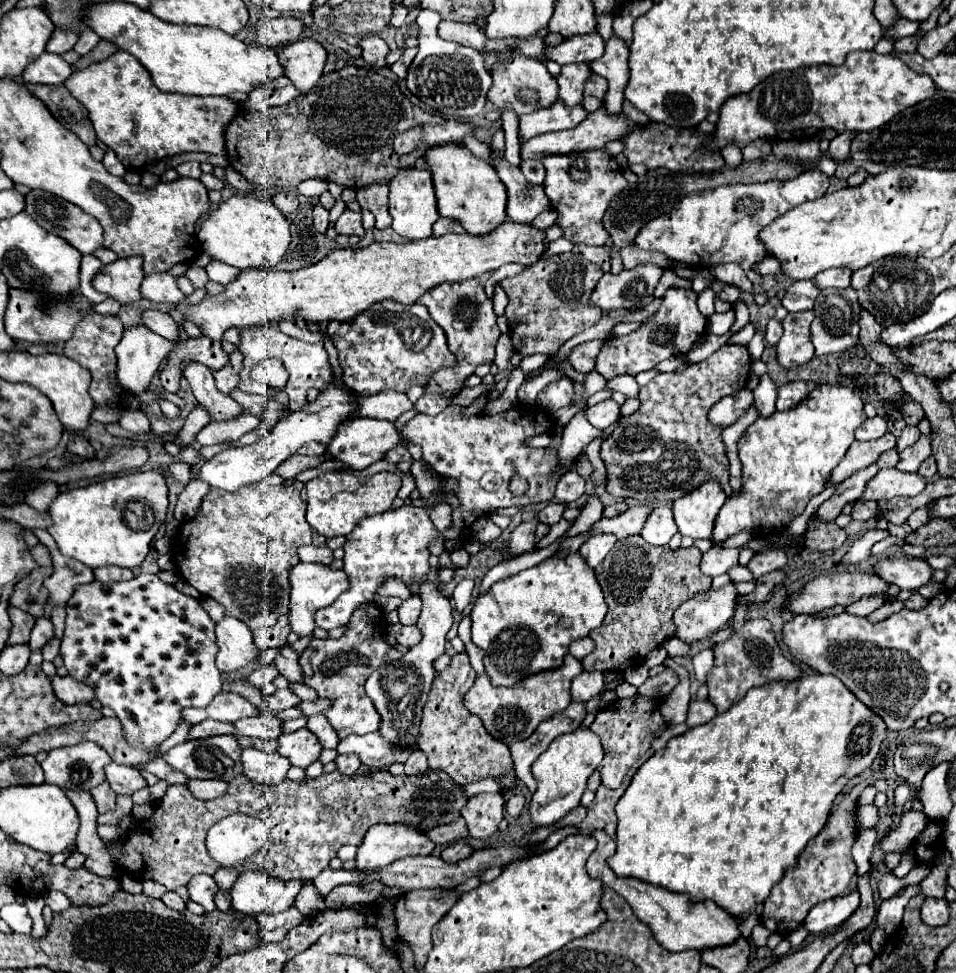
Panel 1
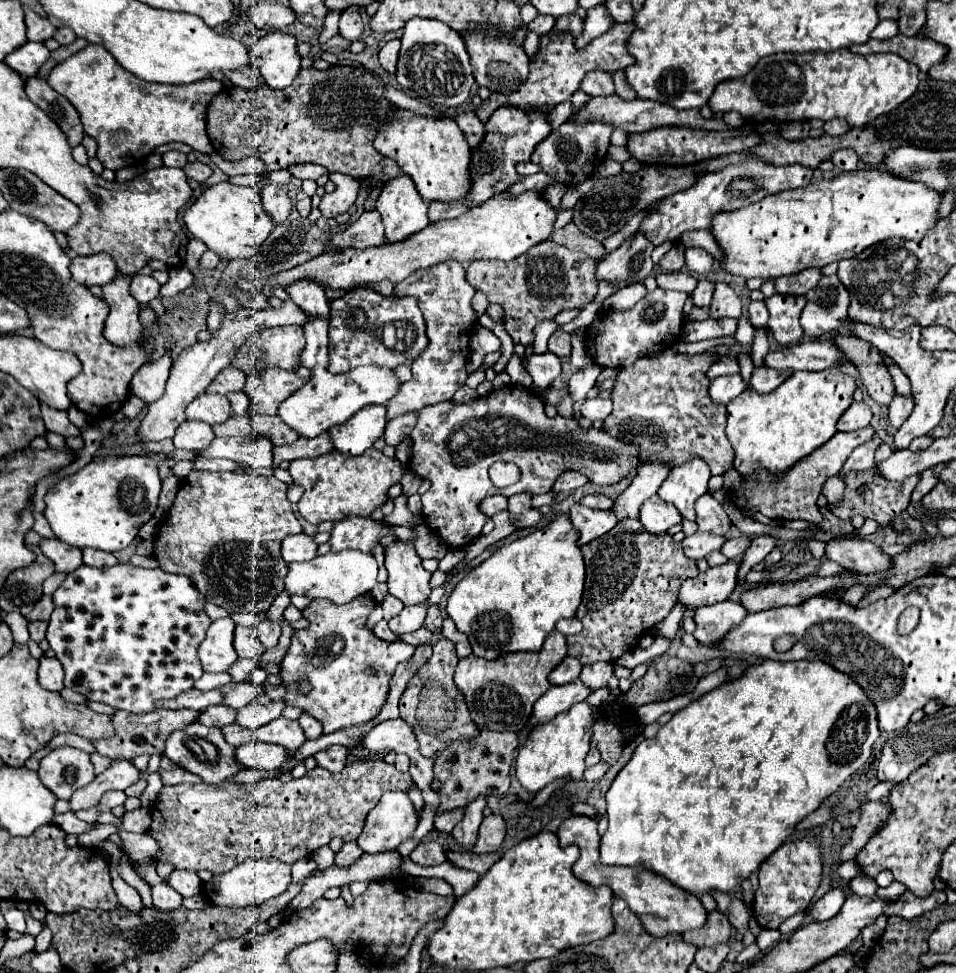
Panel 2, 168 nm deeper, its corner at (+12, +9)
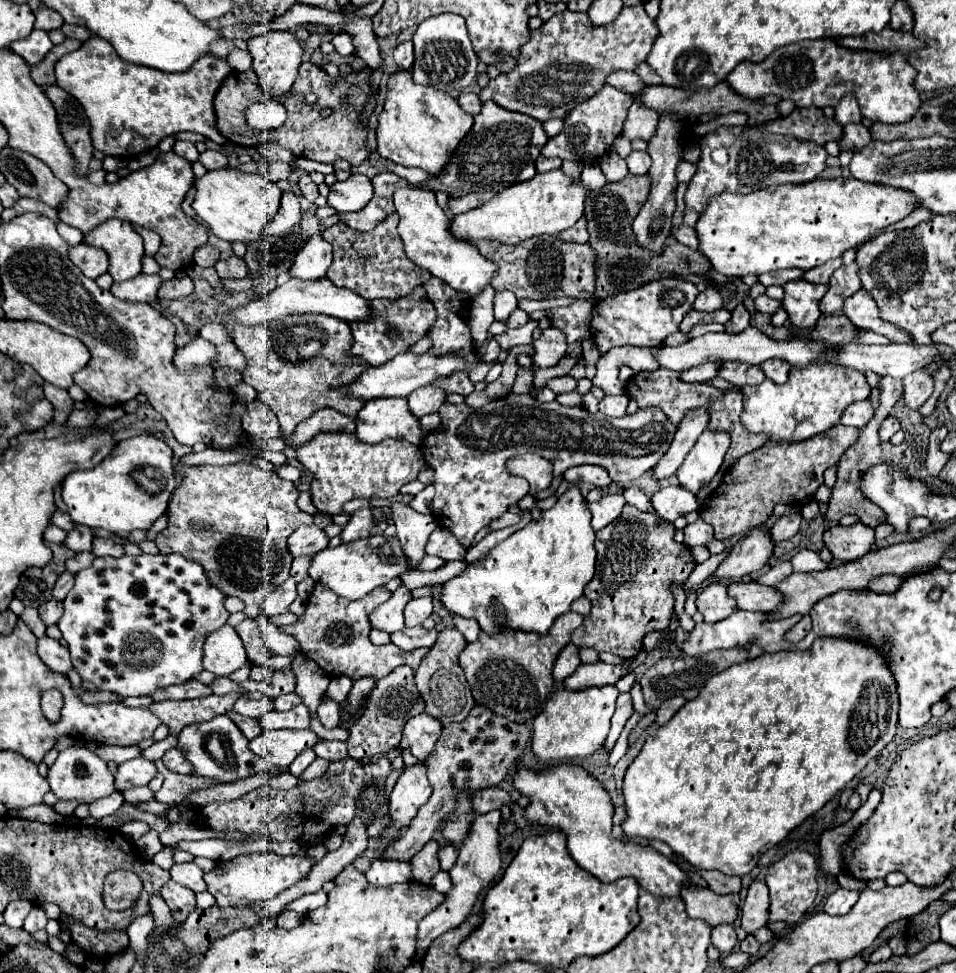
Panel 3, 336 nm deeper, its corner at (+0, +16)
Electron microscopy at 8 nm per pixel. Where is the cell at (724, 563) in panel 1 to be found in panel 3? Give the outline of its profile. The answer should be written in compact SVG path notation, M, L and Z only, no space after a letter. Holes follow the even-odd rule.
M697 520L695 524L687 524L685 526L685 544L687 546L707 546L707 542L711 542L713 536L713 528L711 524L707 524L705 520Z

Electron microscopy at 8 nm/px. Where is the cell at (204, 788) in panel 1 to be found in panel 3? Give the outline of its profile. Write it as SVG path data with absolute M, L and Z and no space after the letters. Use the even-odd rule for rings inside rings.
M173 748L169 750L165 756L163 756L163 764L171 770L171 772L177 772L177 774L191 774L191 762L185 760L185 756Z

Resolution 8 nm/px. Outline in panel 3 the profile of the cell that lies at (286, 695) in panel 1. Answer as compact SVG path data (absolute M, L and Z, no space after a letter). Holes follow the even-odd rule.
M217 676L217 678L215 678L215 682L211 684L211 688L213 688L213 692L215 692L215 694L231 694L231 692L247 694L247 692L245 692L245 688L243 688L239 682L233 682L233 680L231 680L231 678L227 678L227 676Z

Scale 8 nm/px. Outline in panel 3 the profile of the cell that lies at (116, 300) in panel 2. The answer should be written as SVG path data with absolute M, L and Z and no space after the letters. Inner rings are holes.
M107 220L83 238L85 244L103 248L109 254L109 274L115 282L141 274L143 238L125 220Z

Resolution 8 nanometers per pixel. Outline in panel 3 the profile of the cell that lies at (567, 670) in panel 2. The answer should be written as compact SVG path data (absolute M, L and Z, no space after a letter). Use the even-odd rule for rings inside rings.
M567 644L567 648L563 648L563 652L559 654L559 660L555 662L555 668L553 668L555 680L563 682L567 676L571 676L577 670L579 664L581 664L579 648L575 644Z

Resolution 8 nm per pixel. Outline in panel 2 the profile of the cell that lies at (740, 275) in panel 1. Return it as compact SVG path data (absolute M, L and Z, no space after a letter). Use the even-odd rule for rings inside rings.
M687 247L685 249L685 261L687 261L687 269L691 273L697 273L697 275L709 273L713 263L715 263L711 253L707 253L705 249L699 249L699 247Z

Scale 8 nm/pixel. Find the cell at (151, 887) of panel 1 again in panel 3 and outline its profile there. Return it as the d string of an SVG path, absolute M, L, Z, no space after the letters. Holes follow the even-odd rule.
M165 846L159 854L153 856L153 862L163 868L163 870L169 870L173 866L173 848L171 846Z

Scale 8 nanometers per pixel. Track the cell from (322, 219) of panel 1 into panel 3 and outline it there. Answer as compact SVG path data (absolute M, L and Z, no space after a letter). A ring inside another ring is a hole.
M305 174L305 176L301 176L301 178L299 178L299 188L301 188L303 196L305 196L309 202L315 202L315 198L319 196L317 184L311 180L311 176L309 176L309 174Z

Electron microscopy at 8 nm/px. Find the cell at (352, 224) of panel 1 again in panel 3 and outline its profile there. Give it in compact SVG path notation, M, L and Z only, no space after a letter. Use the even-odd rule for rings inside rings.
M351 174L345 182L335 182L331 186L327 202L339 214L343 214L365 208L371 198L373 198L371 180L365 174Z

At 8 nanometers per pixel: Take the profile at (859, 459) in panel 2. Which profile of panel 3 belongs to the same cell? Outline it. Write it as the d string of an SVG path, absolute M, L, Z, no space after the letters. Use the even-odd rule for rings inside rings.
M887 416L887 418L883 420L881 428L879 428L879 440L887 442L897 430L899 430L899 422L897 422L897 418L895 418L895 416Z

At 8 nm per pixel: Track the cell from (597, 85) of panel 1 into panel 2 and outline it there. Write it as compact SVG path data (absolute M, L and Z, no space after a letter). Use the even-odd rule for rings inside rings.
M591 71L585 75L581 89L591 95L615 95L615 85L613 85L613 75L605 73L605 71Z

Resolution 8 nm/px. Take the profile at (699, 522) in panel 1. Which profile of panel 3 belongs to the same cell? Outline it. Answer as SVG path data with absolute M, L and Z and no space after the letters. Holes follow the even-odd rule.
M705 430L677 470L679 486L687 488L693 494L705 488L721 468L727 448L729 448L727 432Z

